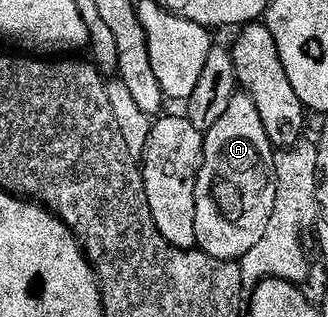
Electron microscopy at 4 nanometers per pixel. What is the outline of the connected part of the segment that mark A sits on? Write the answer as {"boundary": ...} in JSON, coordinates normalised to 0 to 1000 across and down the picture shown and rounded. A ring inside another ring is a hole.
{"boundary":[[[723,290],[701,315],[683,356],[622,423],[622,502],[610,552],[598,571],[598,666],[591,719],[598,722],[598,776],[640,808],[680,826],[729,820],[799,757],[811,707],[823,707],[823,669],[835,669],[841,628],[841,492],[829,448],[799,404],[799,366],[774,341],[774,315],[759,297]]]}

